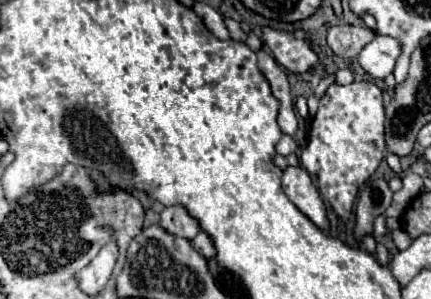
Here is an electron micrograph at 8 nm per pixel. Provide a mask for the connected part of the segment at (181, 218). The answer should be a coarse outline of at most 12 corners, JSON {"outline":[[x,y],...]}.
{"outline":[[182,204],[164,208],[160,224],[176,236],[192,240],[200,222]]}

